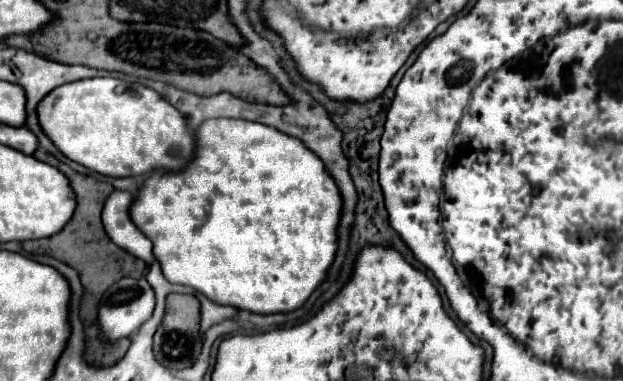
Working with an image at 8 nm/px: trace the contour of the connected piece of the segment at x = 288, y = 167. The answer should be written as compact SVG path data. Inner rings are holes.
M216 118L208 120L200 126L196 134L196 156L182 172L152 172L150 178L140 188L134 204L132 204L132 220L134 224L152 240L154 256L162 266L166 280L174 284L192 286L196 292L216 300L216 304L228 304L238 310L250 310L254 314L276 314L276 312L292 312L298 310L310 294L324 282L326 272L330 270L336 252L338 252L338 222L340 222L340 188L336 188L332 176L324 172L318 156L304 148L300 140L292 140L292 136L284 136L276 132L276 128L268 128L264 124L248 122L248 120L232 120L232 118Z

